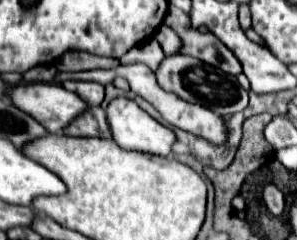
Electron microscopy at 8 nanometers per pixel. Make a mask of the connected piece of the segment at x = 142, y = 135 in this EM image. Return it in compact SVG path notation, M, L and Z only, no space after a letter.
M113 99L107 107L107 119L111 123L113 141L119 147L161 157L171 155L171 149L177 141L175 133L151 119L137 107L137 103L131 103L131 99Z

